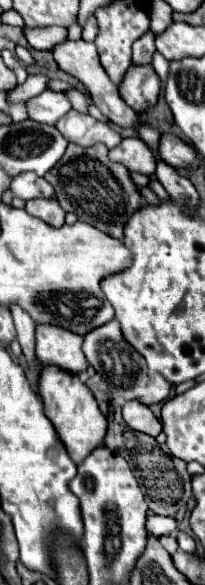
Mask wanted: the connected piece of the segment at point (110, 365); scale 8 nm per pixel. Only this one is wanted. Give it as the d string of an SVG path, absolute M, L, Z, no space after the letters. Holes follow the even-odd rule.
M111 320L111 322L107 322L107 324L103 324L103 326L95 328L95 330L91 330L85 336L83 354L85 354L87 362L97 370L97 374L107 382L107 388L109 388L109 392L115 398L121 398L125 402L139 400L145 406L163 402L169 396L171 384L161 374L149 376L145 360L133 348L127 348L127 346L131 346L131 344L127 344L123 340L123 332L119 328L119 322ZM107 358L109 358L109 362L107 362Z

